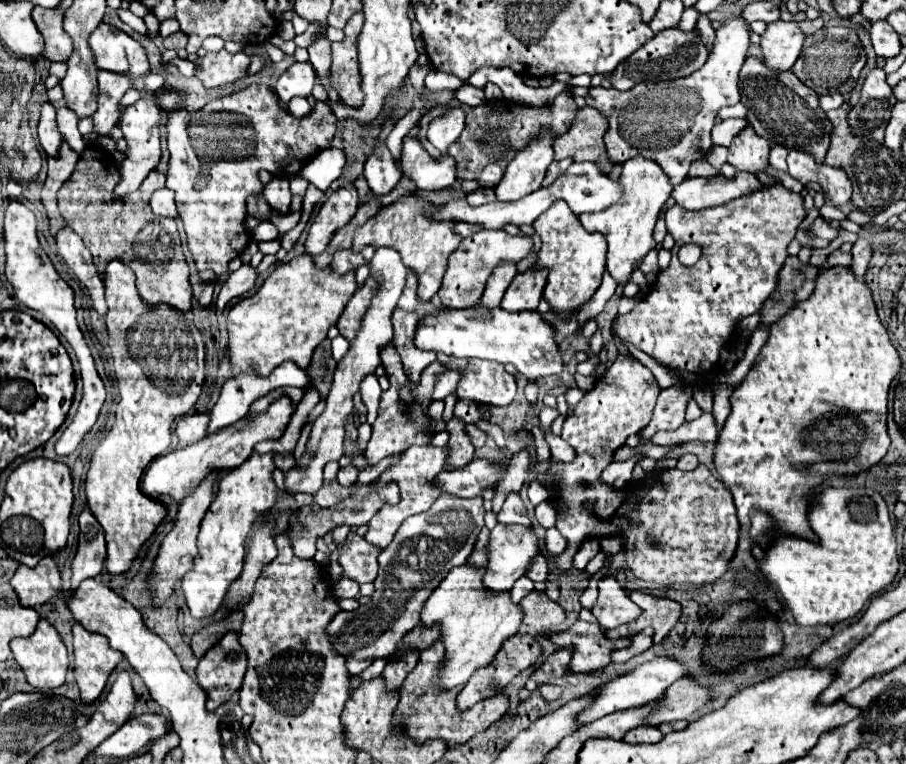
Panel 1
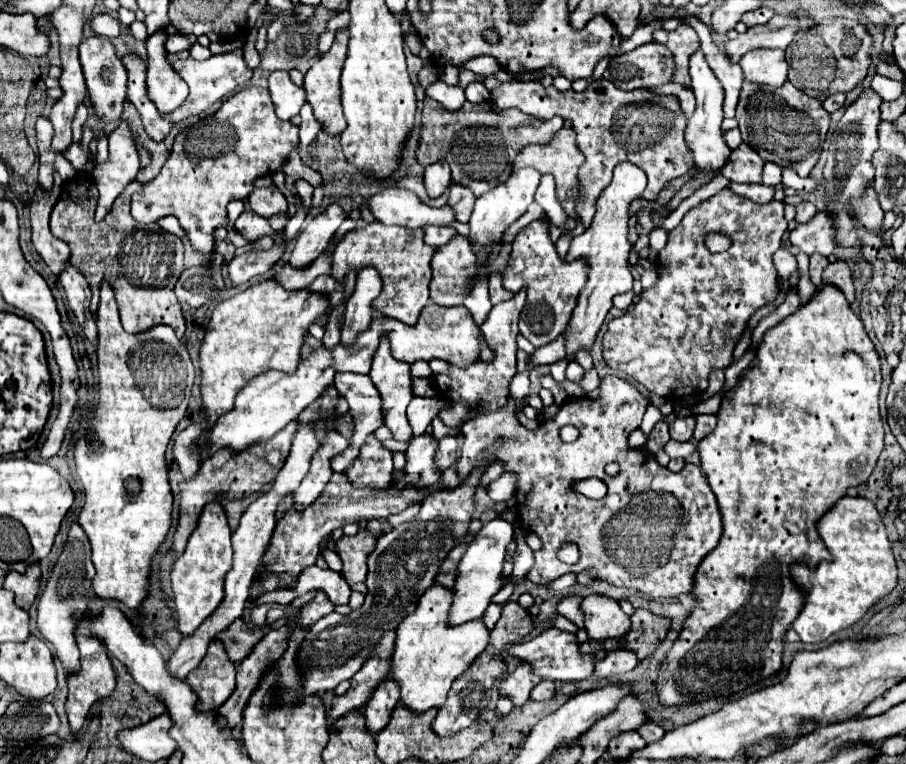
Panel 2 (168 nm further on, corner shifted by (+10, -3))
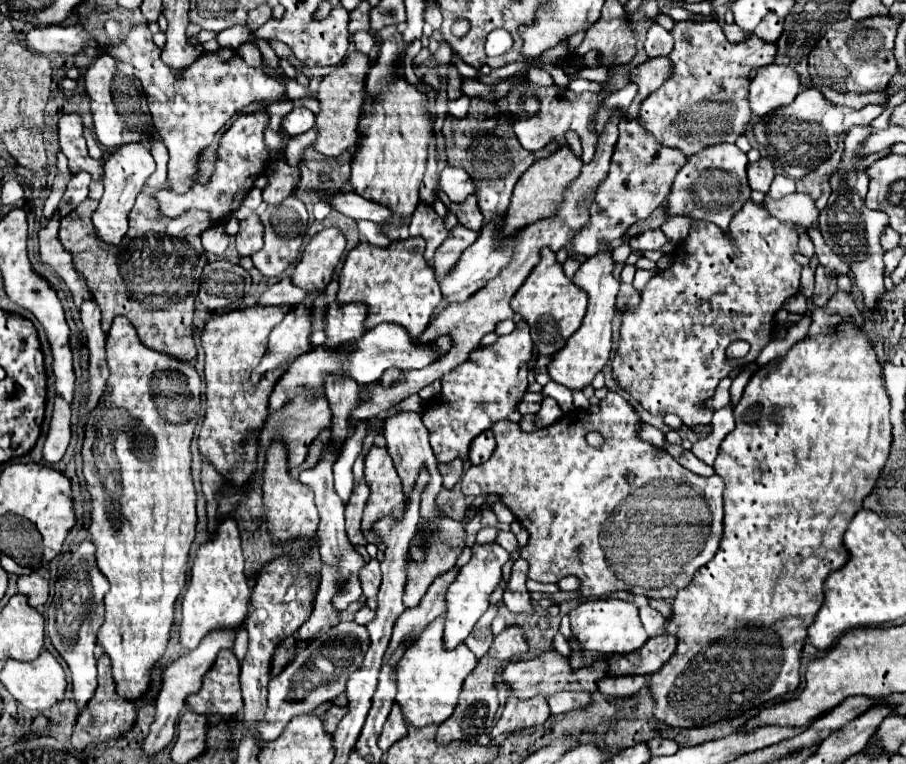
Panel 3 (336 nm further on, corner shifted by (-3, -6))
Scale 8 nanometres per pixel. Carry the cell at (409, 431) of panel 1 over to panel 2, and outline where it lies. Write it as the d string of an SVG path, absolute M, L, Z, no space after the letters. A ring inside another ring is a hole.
M369 436L359 452L359 458L345 470L351 482L357 486L385 488L391 484L391 452L375 438Z

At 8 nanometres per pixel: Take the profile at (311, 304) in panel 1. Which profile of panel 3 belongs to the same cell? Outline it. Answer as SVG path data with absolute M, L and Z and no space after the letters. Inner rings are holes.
M248 307L244 311L230 311L224 315L216 315L210 321L204 323L200 331L200 343L206 353L206 363L204 363L204 381L206 381L206 417L198 435L198 447L200 453L220 471L220 475L234 483L236 487L246 487L250 479L254 479L252 467L258 471L258 445L254 443L254 435L262 429L262 423L268 417L268 397L270 391L274 389L276 381L280 379L282 371L272 371L266 373L262 381L254 383L252 381L252 369L260 363L267 351L267 343L270 332L274 325L278 325L284 315L290 311L290 307Z

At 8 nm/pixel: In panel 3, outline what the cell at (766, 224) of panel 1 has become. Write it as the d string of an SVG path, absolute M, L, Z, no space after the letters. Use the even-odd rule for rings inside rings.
M752 201L732 217L728 231L706 221L692 223L688 239L674 251L672 267L646 283L640 291L638 309L622 313L620 343L612 361L612 373L620 389L630 393L652 415L674 413L686 427L710 425L714 411L704 407L704 403L714 395L718 381L728 377L734 367L756 361L760 351L772 341L774 315L786 299L800 291L802 267L794 261L796 251L798 233ZM734 341L746 341L750 353L742 359L728 359L726 349Z

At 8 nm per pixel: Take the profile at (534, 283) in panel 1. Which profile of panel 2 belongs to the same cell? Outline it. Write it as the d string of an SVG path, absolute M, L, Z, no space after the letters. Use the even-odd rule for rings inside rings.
M525 288L521 292L517 292L511 300L495 304L487 316L487 320L481 324L481 332L483 332L489 348L495 352L495 360L491 364L483 364L481 360L477 360L477 364L473 364L469 368L459 368L445 360L429 362L429 366L433 370L433 380L439 388L439 392L445 393L445 396L449 396L454 402L469 402L469 408L475 410L473 416L485 414L485 412L495 412L507 402L509 382L517 372L517 368L515 368L515 352L517 352L515 336L519 332L517 322L519 322L519 314L521 314L523 306L525 306Z

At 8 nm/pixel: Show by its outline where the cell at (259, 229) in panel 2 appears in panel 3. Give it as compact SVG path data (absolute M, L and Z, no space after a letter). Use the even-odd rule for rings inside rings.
M258 215L240 221L240 229L236 233L236 249L242 257L250 257L262 249L262 223Z

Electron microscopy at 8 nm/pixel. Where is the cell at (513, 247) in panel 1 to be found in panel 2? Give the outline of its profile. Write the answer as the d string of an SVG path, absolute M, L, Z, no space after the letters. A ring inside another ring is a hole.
M455 236L449 244L437 248L431 268L431 300L441 306L463 304L471 292L471 280L479 270L469 240Z

